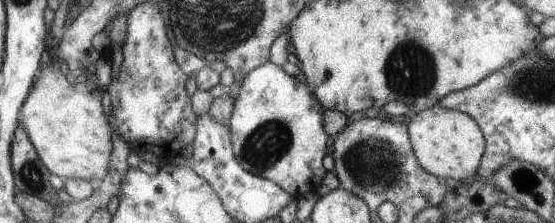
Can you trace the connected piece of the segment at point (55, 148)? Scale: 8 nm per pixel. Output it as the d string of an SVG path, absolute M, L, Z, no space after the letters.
M55 63L38 69L36 79L34 79L34 83L21 105L18 122L22 124L22 127L25 127L26 135L34 146L42 165L46 167L50 175L100 182L109 172L108 157L110 157L112 149L111 130L107 118L102 112L102 106L100 106L100 92L91 86L82 88L82 84L72 86L64 76Z

